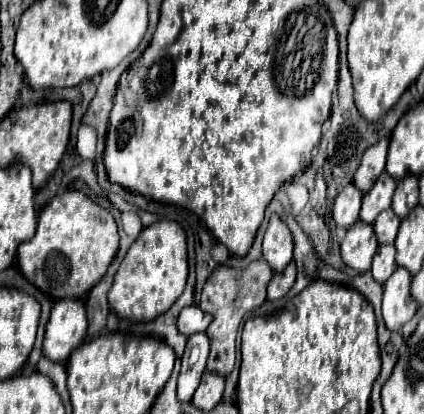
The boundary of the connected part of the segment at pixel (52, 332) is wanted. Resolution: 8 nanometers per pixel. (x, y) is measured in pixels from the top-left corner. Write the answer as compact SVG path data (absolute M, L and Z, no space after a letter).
M57 299L45 329L43 355L51 361L67 361L87 333L85 305L81 299Z

